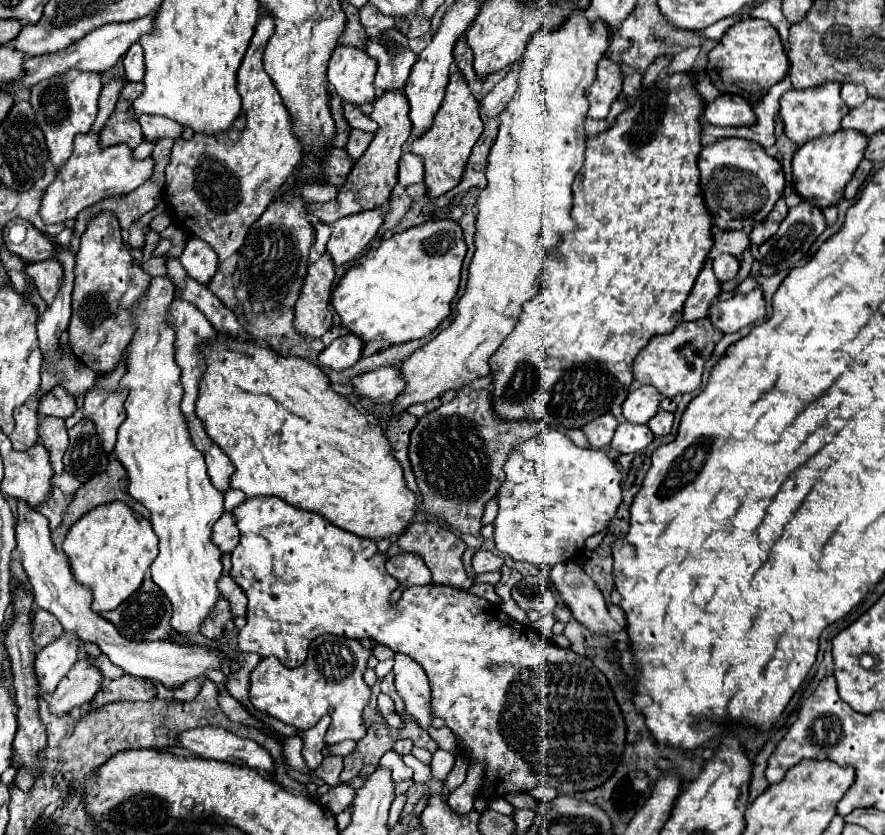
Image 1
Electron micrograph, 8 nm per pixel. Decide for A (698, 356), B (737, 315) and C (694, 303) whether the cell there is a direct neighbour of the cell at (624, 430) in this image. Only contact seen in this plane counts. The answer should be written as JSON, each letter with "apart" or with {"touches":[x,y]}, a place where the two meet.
{"A":"apart","B":"apart","C":"apart"}

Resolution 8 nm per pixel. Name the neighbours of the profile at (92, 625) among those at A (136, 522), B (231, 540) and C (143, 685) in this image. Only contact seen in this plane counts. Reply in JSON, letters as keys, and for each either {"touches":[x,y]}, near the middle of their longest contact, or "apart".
{"A":{"touches":[80,584]},"B":"apart","C":{"touches":[139,676]}}

